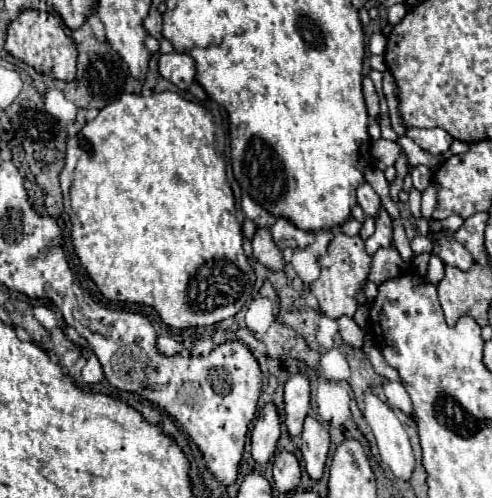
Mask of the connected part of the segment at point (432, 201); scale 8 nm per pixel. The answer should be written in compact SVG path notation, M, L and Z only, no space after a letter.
M431 182L425 190L423 190L423 200L421 200L421 214L425 218L431 218L435 206L437 206L437 194L439 194L439 186L435 182Z

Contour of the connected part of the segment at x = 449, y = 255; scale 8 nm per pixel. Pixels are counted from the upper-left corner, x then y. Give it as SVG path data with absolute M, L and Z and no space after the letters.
M443 236L439 240L435 240L435 254L451 266L457 266L461 270L469 270L473 264L473 256L469 254L469 250L455 240L455 236Z

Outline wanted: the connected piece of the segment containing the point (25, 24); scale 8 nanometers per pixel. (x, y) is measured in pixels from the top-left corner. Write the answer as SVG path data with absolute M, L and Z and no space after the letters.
M23 10L13 22L9 22L7 28L7 42L5 50L27 62L39 72L47 72L57 80L71 82L75 78L75 64L77 64L77 46L71 36L67 36L63 22L53 12L41 12L41 10Z

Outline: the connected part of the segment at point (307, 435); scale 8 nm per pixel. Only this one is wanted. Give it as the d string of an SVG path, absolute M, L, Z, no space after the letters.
M313 416L305 418L305 426L301 432L301 454L305 460L305 470L313 480L319 480L325 468L325 460L329 454L329 432L327 428Z

